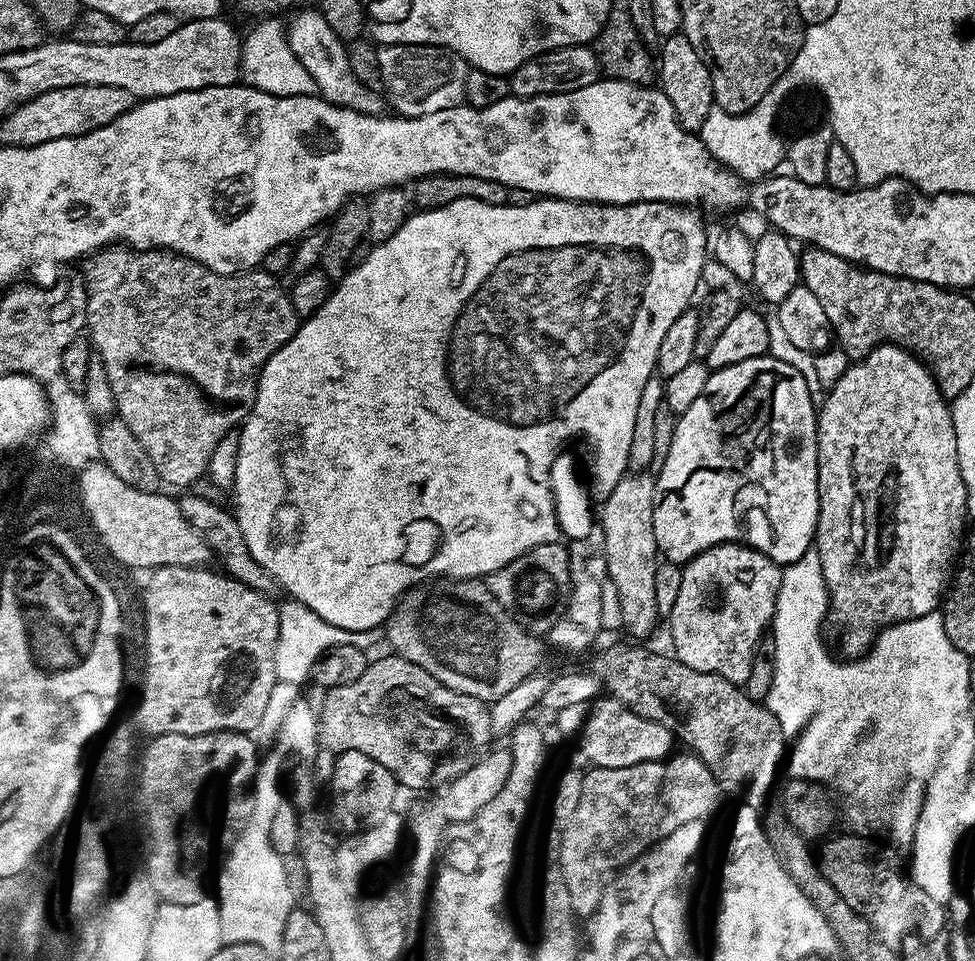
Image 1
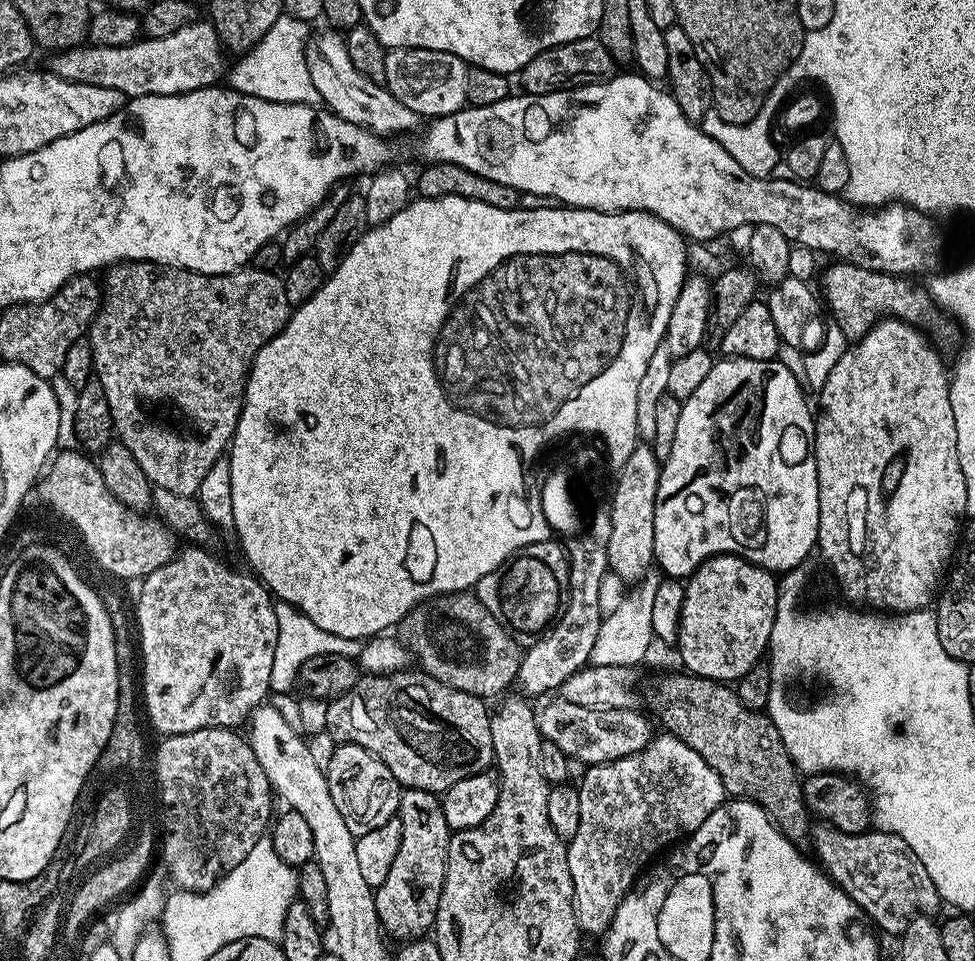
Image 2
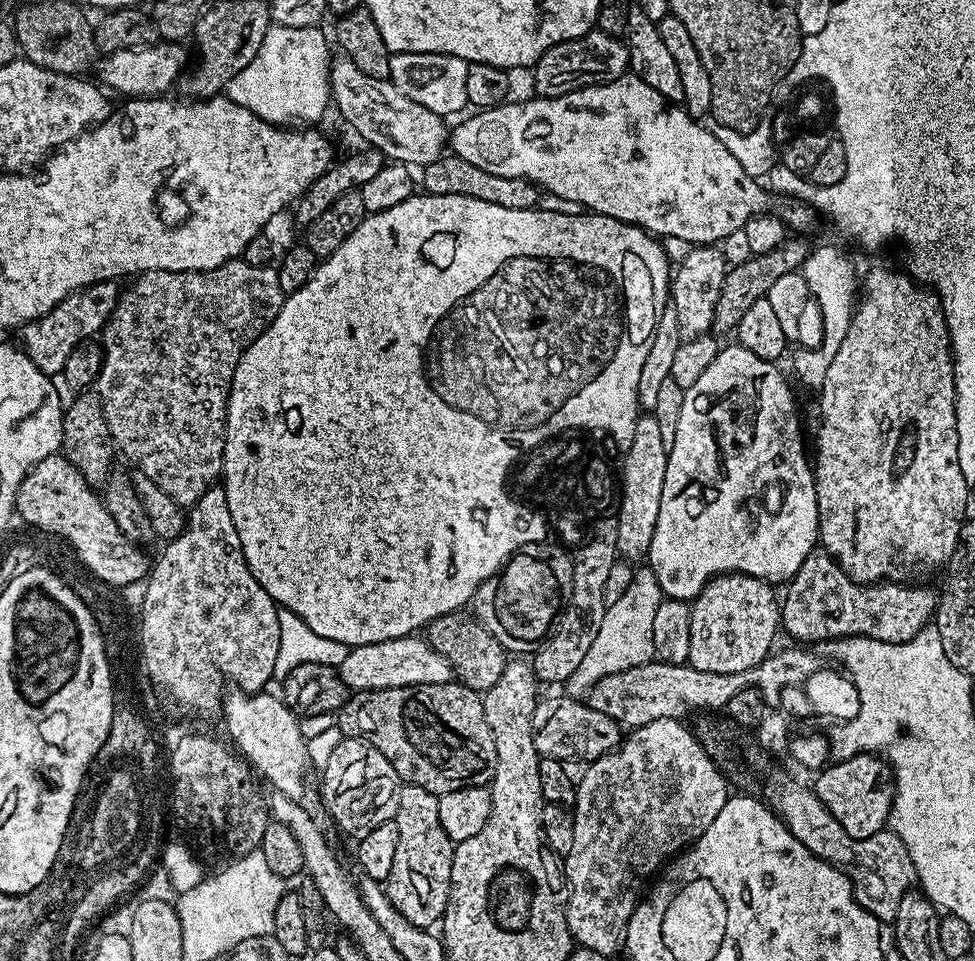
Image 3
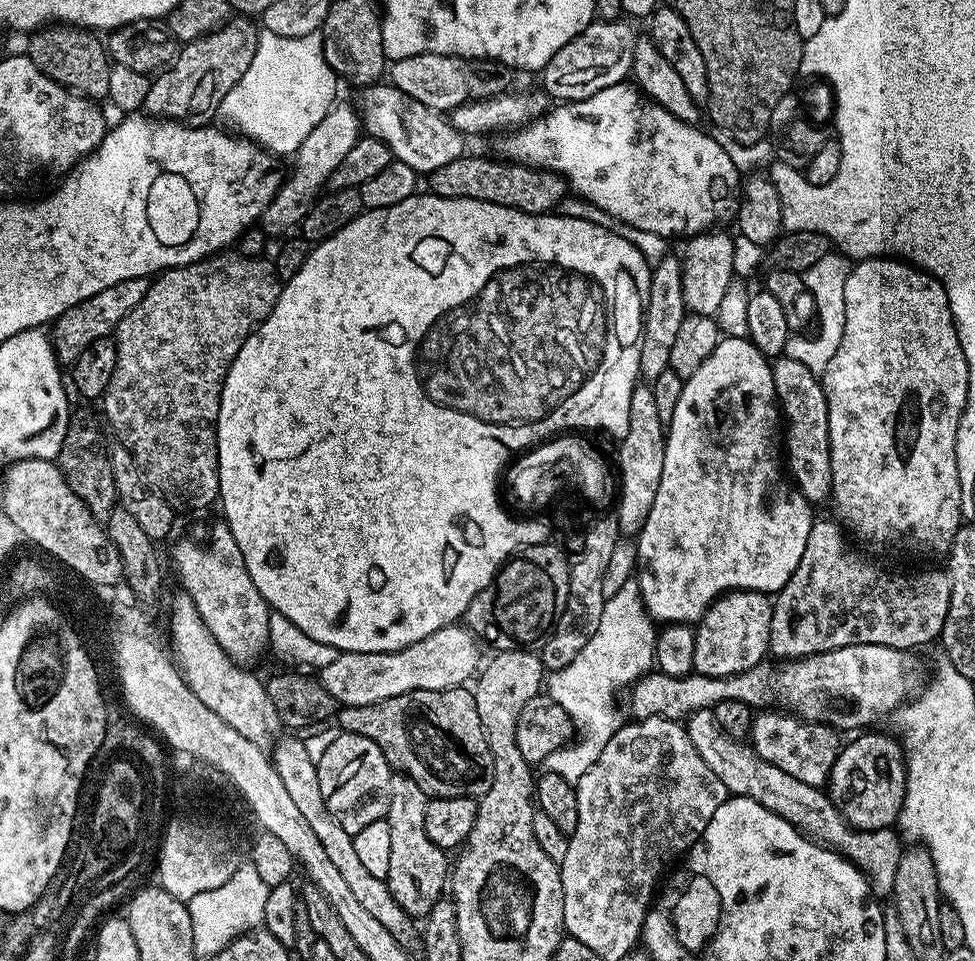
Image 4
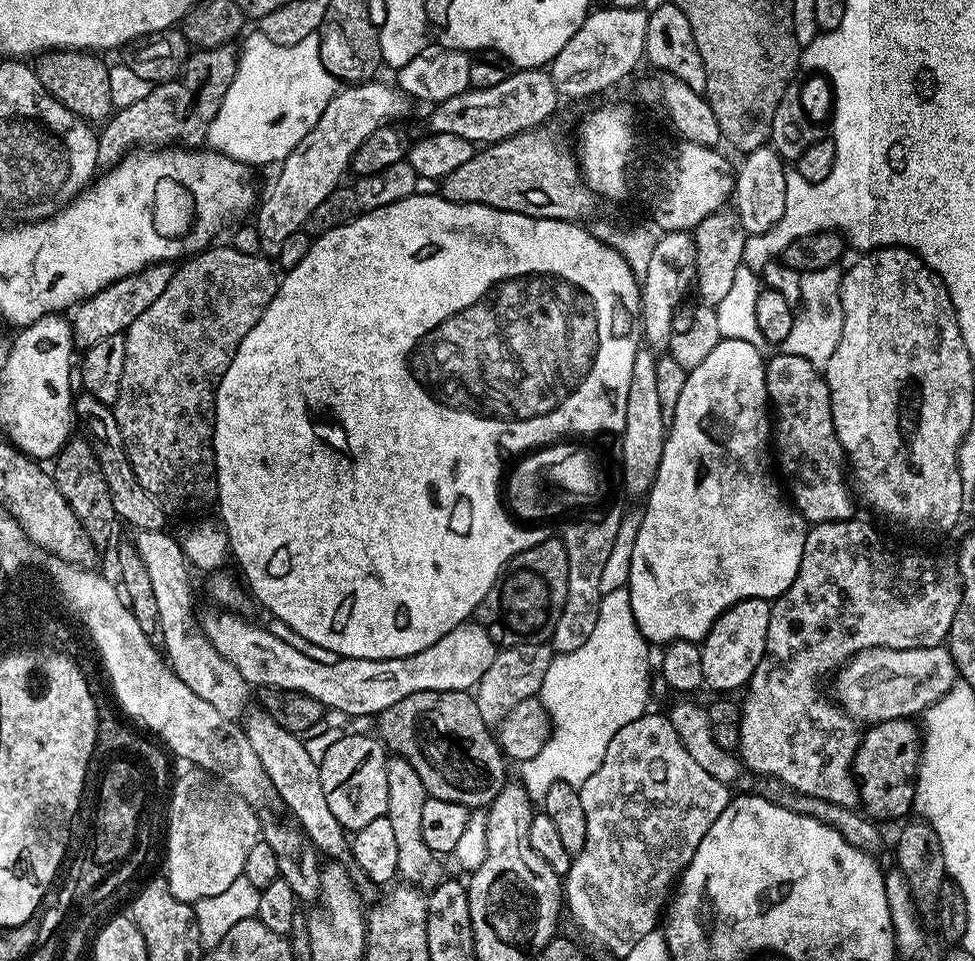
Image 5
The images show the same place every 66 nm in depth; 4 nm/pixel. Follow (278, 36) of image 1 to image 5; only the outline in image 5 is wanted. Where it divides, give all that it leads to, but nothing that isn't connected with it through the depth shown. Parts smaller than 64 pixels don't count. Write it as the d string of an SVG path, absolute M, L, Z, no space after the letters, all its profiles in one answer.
M258 30L250 32L243 37L244 49L238 52L234 82L230 82L230 90L226 90L222 106L210 122L206 144L211 151L249 166L276 166L314 130L322 110L336 96L338 82L322 66L319 35L302 38L294 46L278 46Z

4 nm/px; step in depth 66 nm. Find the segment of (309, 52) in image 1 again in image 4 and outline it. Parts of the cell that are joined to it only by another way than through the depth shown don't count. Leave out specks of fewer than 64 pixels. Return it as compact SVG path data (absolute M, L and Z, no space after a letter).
M391 83L369 84L360 96L359 111L362 113L362 128L367 135L378 138L390 146L393 157L418 174L430 174L446 162L465 155L466 137L452 125L447 115L435 112L430 106L410 98Z

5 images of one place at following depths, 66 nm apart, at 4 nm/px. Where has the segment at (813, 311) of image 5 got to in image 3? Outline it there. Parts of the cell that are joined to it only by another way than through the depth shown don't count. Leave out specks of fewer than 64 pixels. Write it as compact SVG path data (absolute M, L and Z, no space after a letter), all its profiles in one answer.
M834 246L813 247L811 254L804 263L804 277L810 292L816 297L819 308L823 312L823 338L817 348L800 348L794 356L794 370L799 380L812 392L819 391L826 380L826 373L830 368L830 362L837 354L842 340L849 332L852 325L852 314L856 304L854 292L858 290L858 278L856 280L856 268L851 258L842 250Z

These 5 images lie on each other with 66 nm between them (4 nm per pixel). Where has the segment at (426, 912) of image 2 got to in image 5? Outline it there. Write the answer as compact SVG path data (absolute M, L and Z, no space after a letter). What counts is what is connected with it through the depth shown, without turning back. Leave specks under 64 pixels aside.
M389 755L386 766L387 810L386 815L393 827L394 838L398 845L398 874L407 882L423 891L429 892L444 879L441 860L426 846L422 837L422 811L425 802L430 798L419 778L418 772L410 762L401 756Z

